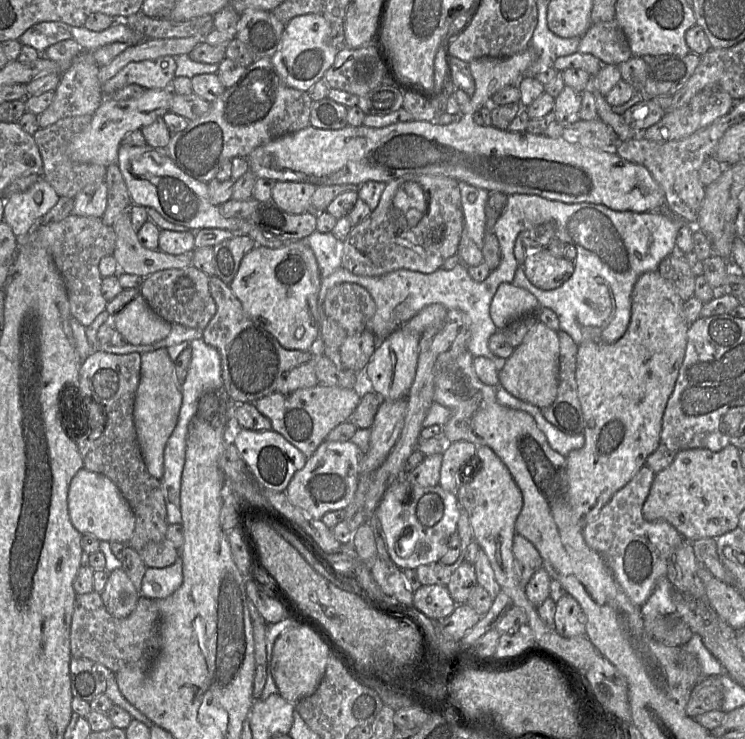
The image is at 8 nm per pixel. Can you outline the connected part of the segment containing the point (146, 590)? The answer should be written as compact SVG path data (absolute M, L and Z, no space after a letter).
M180 557L173 565L165 568L147 567L142 580L140 596L153 600L166 598L171 596L181 586L182 582L183 564Z

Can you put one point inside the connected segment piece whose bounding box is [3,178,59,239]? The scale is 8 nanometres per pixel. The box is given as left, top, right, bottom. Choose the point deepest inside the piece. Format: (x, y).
(22, 211)

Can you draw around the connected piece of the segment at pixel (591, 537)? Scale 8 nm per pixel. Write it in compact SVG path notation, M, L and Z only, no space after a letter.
M644 465L601 509L598 516L583 528L588 546L605 561L615 580L628 599L637 607L645 604L659 579L666 577L668 564L676 550L684 543L683 536L668 522L651 522L644 518L643 505L649 495L655 473Z

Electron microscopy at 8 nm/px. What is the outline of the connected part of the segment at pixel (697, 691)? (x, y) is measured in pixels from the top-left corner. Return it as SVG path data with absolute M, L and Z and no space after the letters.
M719 676L704 677L693 689L686 713L695 718L712 710L720 710L722 703L723 687Z

